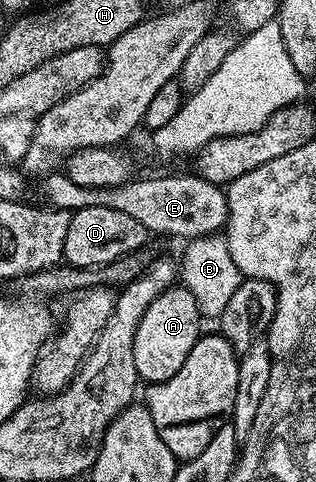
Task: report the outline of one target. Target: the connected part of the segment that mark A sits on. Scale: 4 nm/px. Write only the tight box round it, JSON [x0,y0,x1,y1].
[134,286,204,385]

